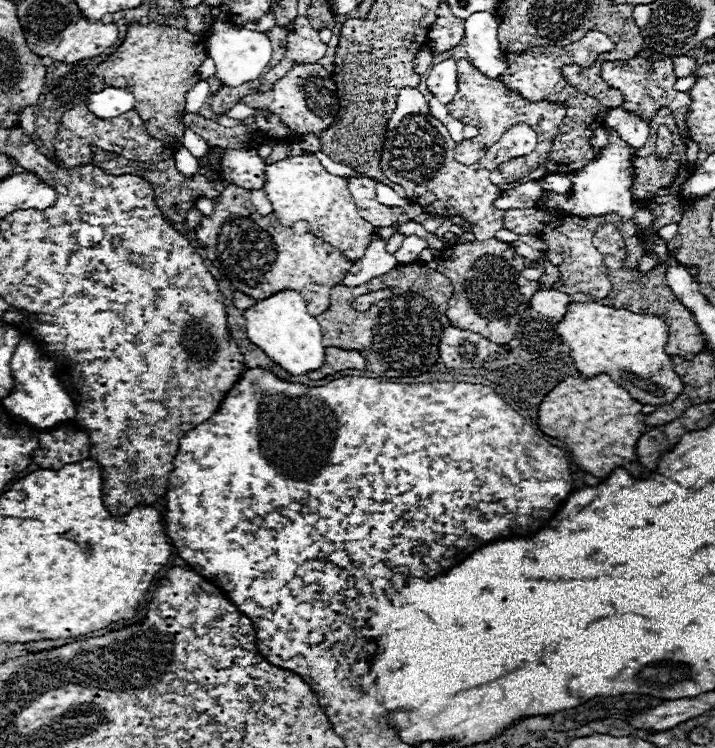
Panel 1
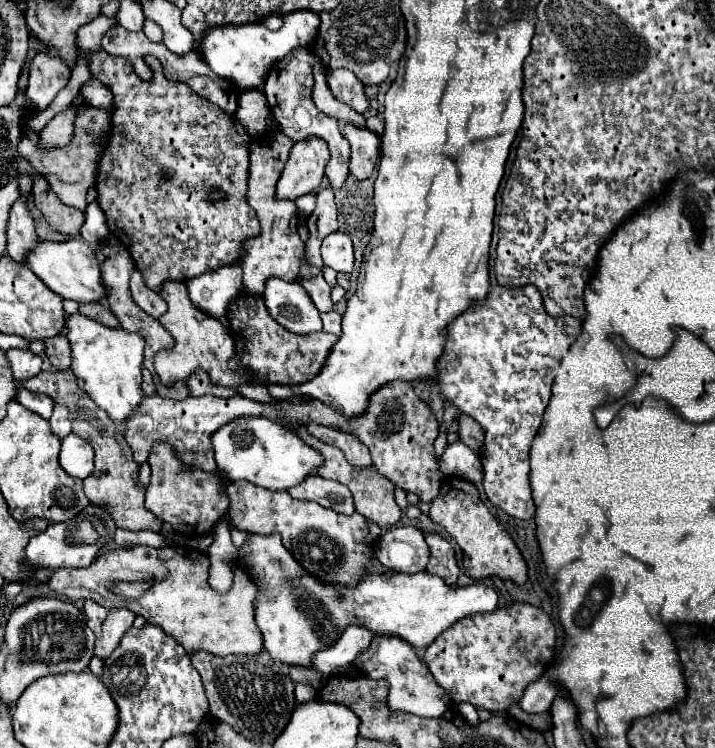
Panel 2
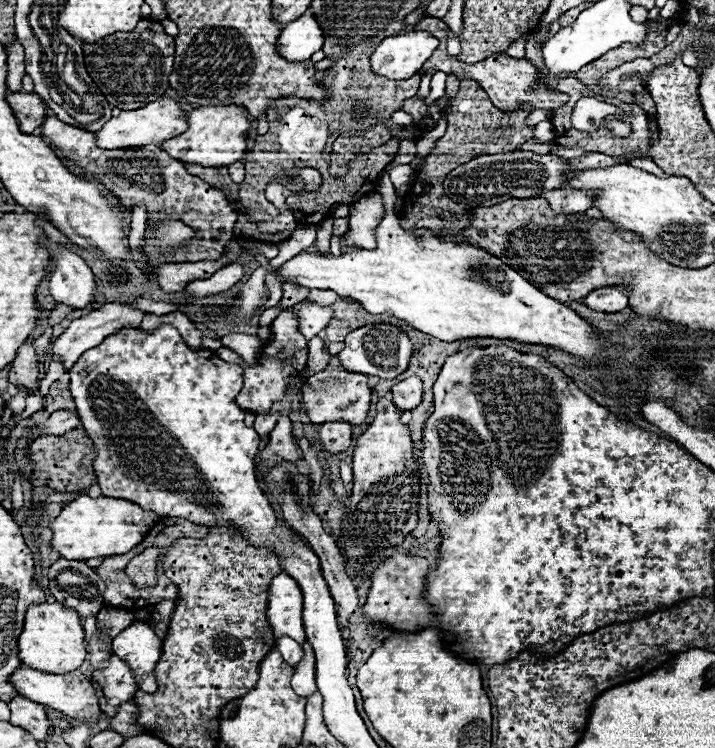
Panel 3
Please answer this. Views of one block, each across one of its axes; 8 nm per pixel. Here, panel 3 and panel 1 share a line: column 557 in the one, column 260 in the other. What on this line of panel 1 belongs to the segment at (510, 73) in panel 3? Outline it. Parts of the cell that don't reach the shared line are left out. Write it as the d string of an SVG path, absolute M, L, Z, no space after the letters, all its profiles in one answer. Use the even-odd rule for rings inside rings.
M296 64L284 78L272 84L268 92L254 92L242 100L242 104L250 108L268 110L274 116L284 118L292 130L298 134L312 132L314 136L322 134L334 120L338 112L338 98L336 98L336 84L330 74L326 74L324 66L320 64Z

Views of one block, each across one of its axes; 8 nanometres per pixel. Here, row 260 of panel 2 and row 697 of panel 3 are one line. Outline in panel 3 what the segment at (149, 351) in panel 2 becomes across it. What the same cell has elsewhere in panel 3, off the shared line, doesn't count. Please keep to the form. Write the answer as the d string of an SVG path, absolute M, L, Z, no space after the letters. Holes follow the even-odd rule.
M116 656L108 660L106 668L92 672L92 686L96 686L102 712L108 714L110 718L112 714L116 714L118 706L122 702L132 700L134 692L138 690L132 670L124 660Z

